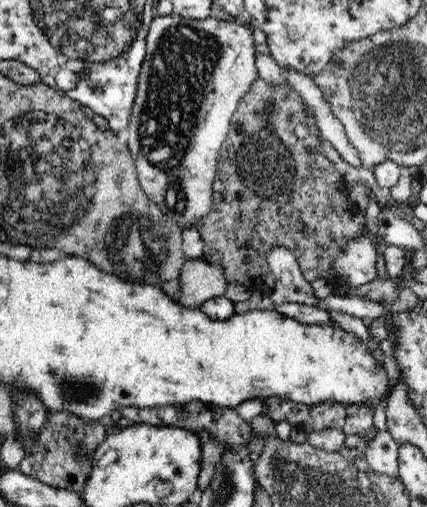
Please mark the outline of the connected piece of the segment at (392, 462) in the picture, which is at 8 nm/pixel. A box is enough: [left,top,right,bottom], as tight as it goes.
[363,430,399,476]

